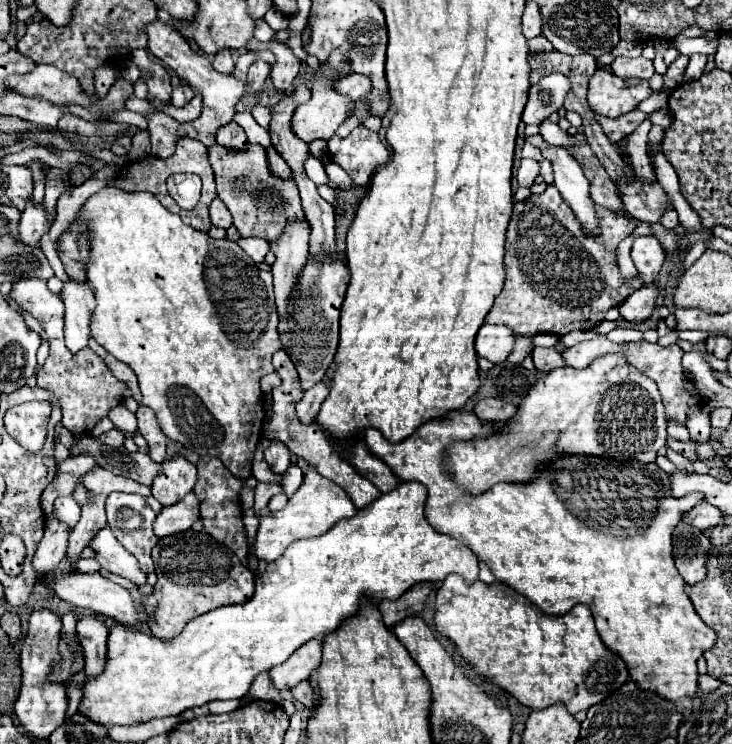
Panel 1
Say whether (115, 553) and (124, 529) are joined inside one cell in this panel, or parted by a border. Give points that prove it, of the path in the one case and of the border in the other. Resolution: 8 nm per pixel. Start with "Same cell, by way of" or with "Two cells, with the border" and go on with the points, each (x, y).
Two cells, with the border (107, 526), (113, 531), (115, 538), (137, 558), (141, 570), (147, 575)

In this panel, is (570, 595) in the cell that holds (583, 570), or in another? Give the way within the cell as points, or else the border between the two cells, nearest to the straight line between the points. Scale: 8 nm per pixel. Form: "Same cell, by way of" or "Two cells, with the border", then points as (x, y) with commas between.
Same cell, by way of (578, 580), (573, 593)

